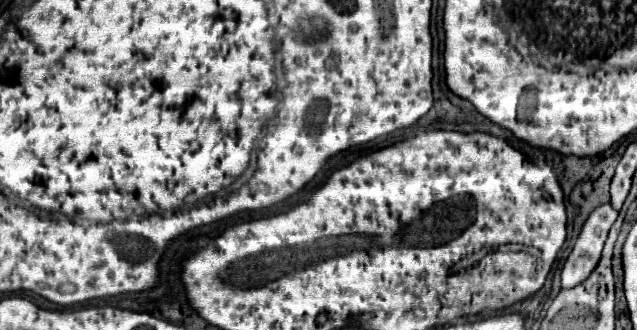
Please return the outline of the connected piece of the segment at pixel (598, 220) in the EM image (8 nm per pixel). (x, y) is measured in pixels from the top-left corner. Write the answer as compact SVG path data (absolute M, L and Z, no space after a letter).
M602 204L588 216L570 256L562 266L562 288L572 288L592 274L600 260L608 230L616 218L618 212L612 204Z

